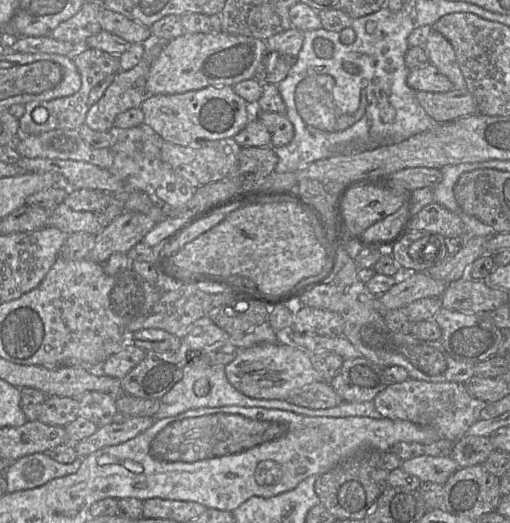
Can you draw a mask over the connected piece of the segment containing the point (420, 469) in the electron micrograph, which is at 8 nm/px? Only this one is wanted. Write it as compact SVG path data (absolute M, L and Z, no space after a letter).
M422 455L403 461L404 472L418 477L422 482L433 482L444 485L459 469L460 465L450 457L433 457Z

